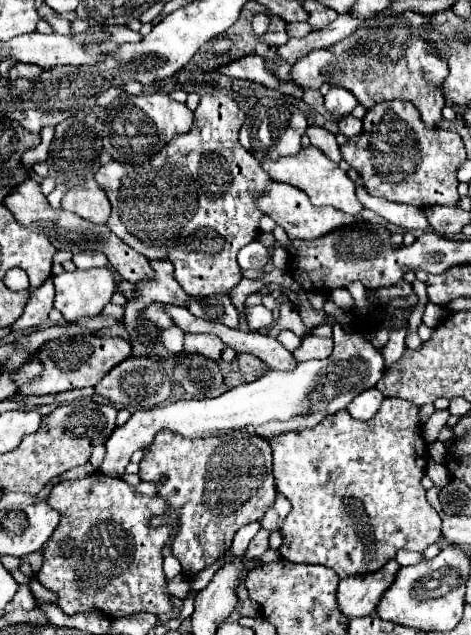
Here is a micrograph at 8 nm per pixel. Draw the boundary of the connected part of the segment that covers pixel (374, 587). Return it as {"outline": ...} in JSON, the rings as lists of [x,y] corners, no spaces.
{"outline":[[[390,559],[390,563],[386,563],[386,567],[382,567],[374,575],[340,579],[336,589],[336,603],[342,615],[346,615],[348,619],[374,615],[382,595],[394,583],[394,575],[398,575],[398,571],[398,561]]]}

